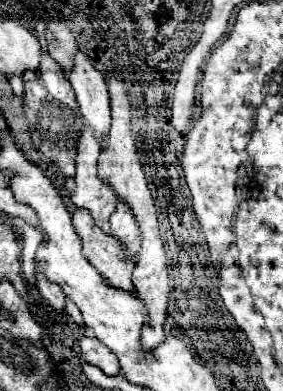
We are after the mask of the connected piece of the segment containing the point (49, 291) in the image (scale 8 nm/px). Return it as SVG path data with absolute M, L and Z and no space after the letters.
M35 268L35 286L37 286L37 290L41 292L41 296L49 302L49 306L51 308L55 308L57 312L63 312L63 308L65 308L65 294L63 294L63 290L57 286L57 284L53 284L53 282L49 282L45 276L43 276L43 272L39 272L37 268Z

